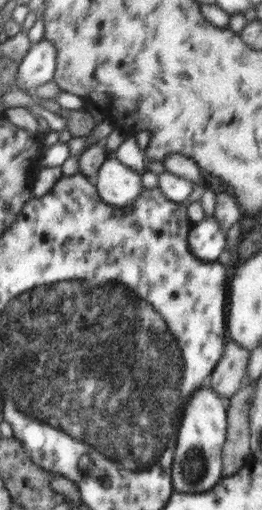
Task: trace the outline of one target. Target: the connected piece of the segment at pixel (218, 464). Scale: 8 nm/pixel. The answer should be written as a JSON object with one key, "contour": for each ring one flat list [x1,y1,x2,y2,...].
{"contour":[[209,386,195,389,187,401,187,414,183,414,183,430,179,430,179,446,175,446,175,492,198,494,214,488,222,479,223,466,219,452,225,444,224,399]]}

